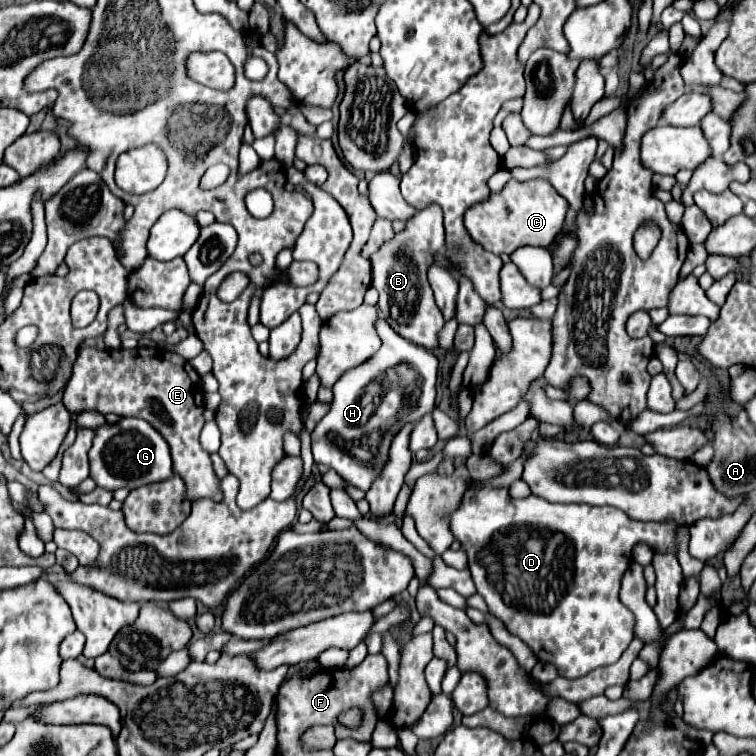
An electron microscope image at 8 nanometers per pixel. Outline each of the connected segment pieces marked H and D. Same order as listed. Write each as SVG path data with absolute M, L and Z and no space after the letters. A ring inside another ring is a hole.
M378 320L378 334L382 338L382 348L364 364L346 370L346 374L342 374L338 378L338 382L334 384L334 400L330 404L330 410L326 412L326 418L322 418L316 428L312 430L310 438L312 438L312 452L314 452L314 460L318 464L326 464L330 468L334 468L344 480L348 480L350 484L358 486L360 490L368 492L372 482L380 476L386 460L388 460L388 452L390 452L390 444L394 440L394 436L400 432L402 424L410 424L414 420L418 420L418 416L422 414L430 414L430 410L434 408L434 396L436 396L436 372L438 372L438 360L436 356L422 348L422 346L414 346L412 342L406 342L406 338L398 336L386 320ZM398 364L410 364L412 368L418 370L420 378L422 378L422 392L420 396L414 400L414 404L410 406L410 402L406 400L404 392L400 392L396 386L388 386L382 388L380 394L370 396L366 392L370 382L376 382L380 376L384 376L388 370L396 368ZM370 432L380 432L382 434L382 442L378 448L378 456L372 458L370 462L360 462L354 454L352 454L352 444L358 442L362 436L370 434Z
M470 484L462 496L460 506L450 514L448 520L450 532L452 536L464 546L466 554L468 554L468 566L470 566L470 574L472 580L476 584L478 594L486 600L490 612L504 622L504 626L508 628L510 634L518 636L522 642L526 642L530 646L530 650L534 652L534 656L542 662L548 662L552 666L556 666L558 674L562 678L568 680L576 680L582 678L584 674L588 674L594 668L600 666L608 666L614 664L622 652L626 650L626 646L632 642L634 638L634 616L630 614L630 610L626 610L626 606L618 600L618 590L620 590L622 572L626 570L632 561L632 546L636 542L646 542L654 552L674 552L676 550L676 524L674 522L638 522L628 518L622 510L618 508L594 508L588 504L554 504L554 502L546 502L544 498L538 496L530 496L530 498L512 498L508 488L492 488L492 486L474 486ZM506 602L554 602L554 610L518 610L518 606L506 606Z

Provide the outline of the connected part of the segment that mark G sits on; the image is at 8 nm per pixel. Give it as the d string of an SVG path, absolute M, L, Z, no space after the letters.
M120 418L116 424L102 424L94 428L90 448L90 478L100 488L140 488L144 484L162 482L172 476L172 458L166 440L144 420Z

